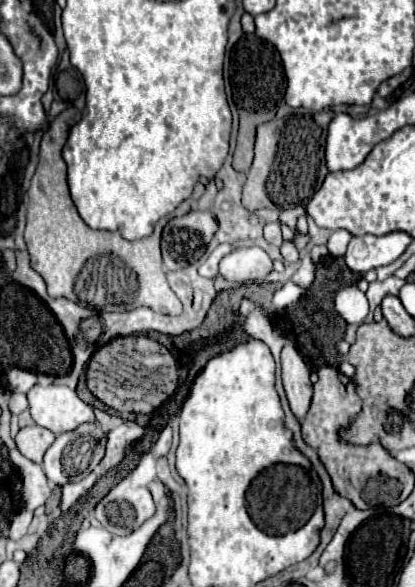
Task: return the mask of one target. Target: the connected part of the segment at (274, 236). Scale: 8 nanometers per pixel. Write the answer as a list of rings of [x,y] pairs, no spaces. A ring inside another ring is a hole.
[[[267,223],[263,229],[263,237],[273,245],[281,245],[281,225],[279,223]]]

